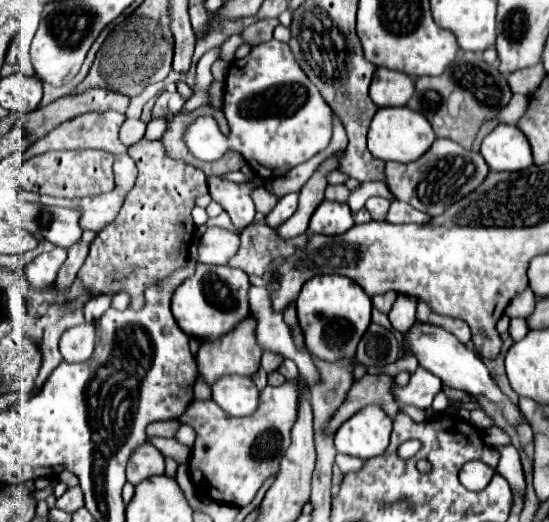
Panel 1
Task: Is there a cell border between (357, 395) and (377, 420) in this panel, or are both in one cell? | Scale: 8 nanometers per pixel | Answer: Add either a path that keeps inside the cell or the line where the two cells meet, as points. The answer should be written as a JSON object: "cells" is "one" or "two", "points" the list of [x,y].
{"cells":"two","points":[[333,437],[346,420],[352,418],[356,412],[363,410],[366,406],[380,406],[393,419]]}

